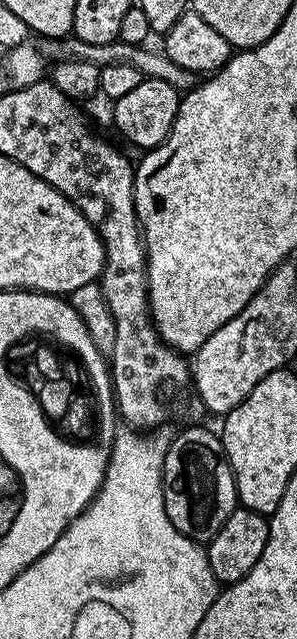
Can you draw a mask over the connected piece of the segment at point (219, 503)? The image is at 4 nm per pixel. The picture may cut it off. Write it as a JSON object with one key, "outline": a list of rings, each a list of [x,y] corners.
{"outline":[[[189,427],[170,438],[165,464],[161,467],[161,484],[171,525],[202,545],[208,544],[223,529],[223,521],[239,506],[237,482],[221,440],[205,427]]]}

